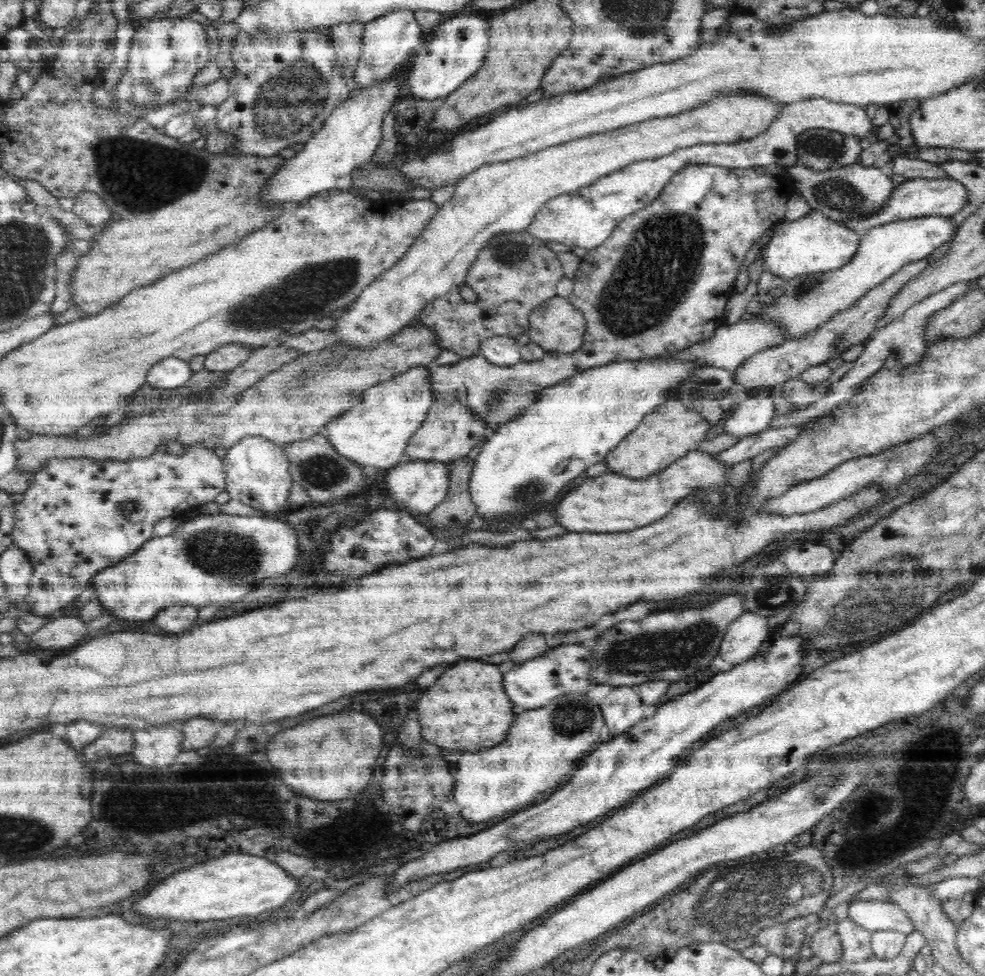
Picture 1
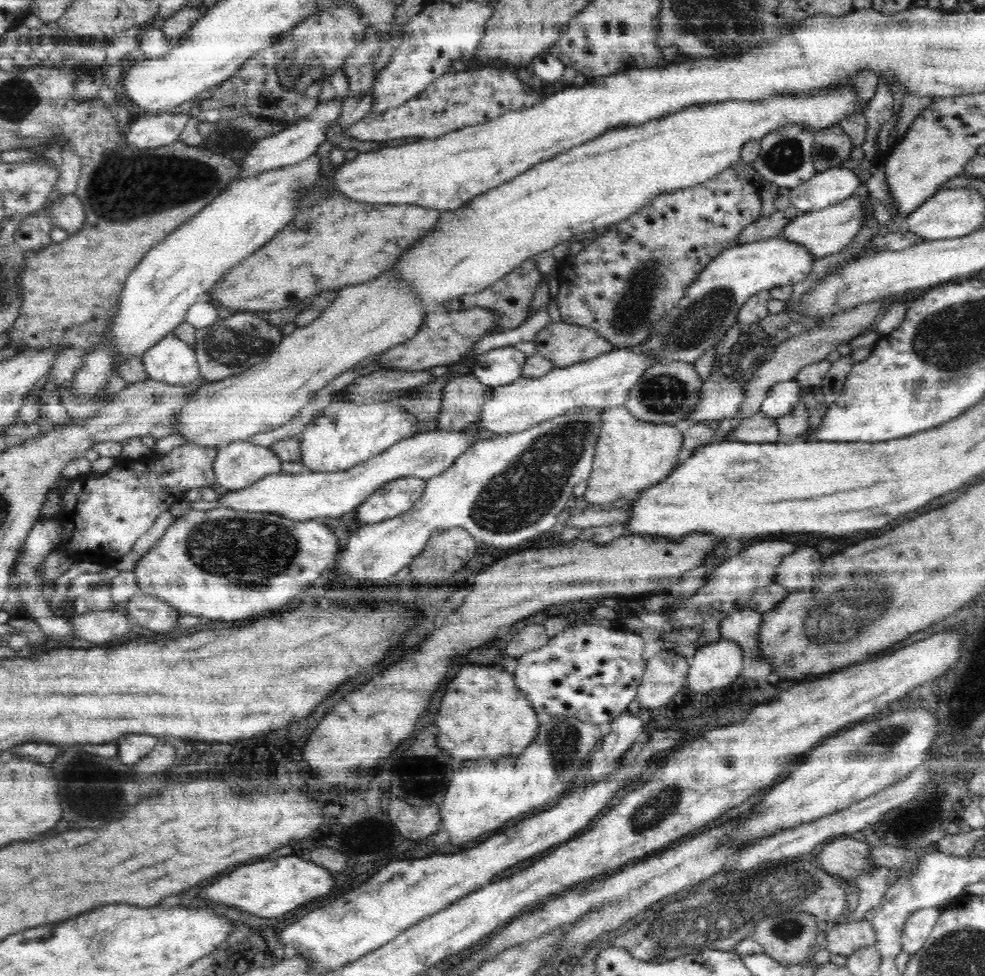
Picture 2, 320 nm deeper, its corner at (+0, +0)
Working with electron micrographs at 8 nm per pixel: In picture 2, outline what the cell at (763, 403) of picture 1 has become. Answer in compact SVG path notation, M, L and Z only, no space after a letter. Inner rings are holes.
M796 380L777 383L769 390L762 407L760 407L760 413L775 419L790 414L802 400L801 395L802 385Z

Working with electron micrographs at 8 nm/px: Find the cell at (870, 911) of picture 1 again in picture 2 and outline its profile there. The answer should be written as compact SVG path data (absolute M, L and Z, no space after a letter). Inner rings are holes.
M938 906L926 907L914 912L907 919L901 937L903 950L906 953L915 953L924 946L941 914L941 908Z

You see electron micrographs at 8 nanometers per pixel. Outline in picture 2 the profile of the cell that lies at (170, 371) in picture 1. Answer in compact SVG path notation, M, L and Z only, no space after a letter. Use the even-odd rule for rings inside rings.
M169 335L142 356L148 377L168 385L188 385L202 378L193 347Z

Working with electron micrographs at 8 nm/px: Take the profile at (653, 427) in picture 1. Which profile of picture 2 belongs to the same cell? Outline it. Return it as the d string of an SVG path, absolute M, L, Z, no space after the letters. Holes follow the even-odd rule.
M622 405L602 412L601 428L592 472L587 478L587 488L583 494L586 503L593 508L632 497L640 490L662 482L679 462L678 453L683 448L684 436L675 425L644 422Z

